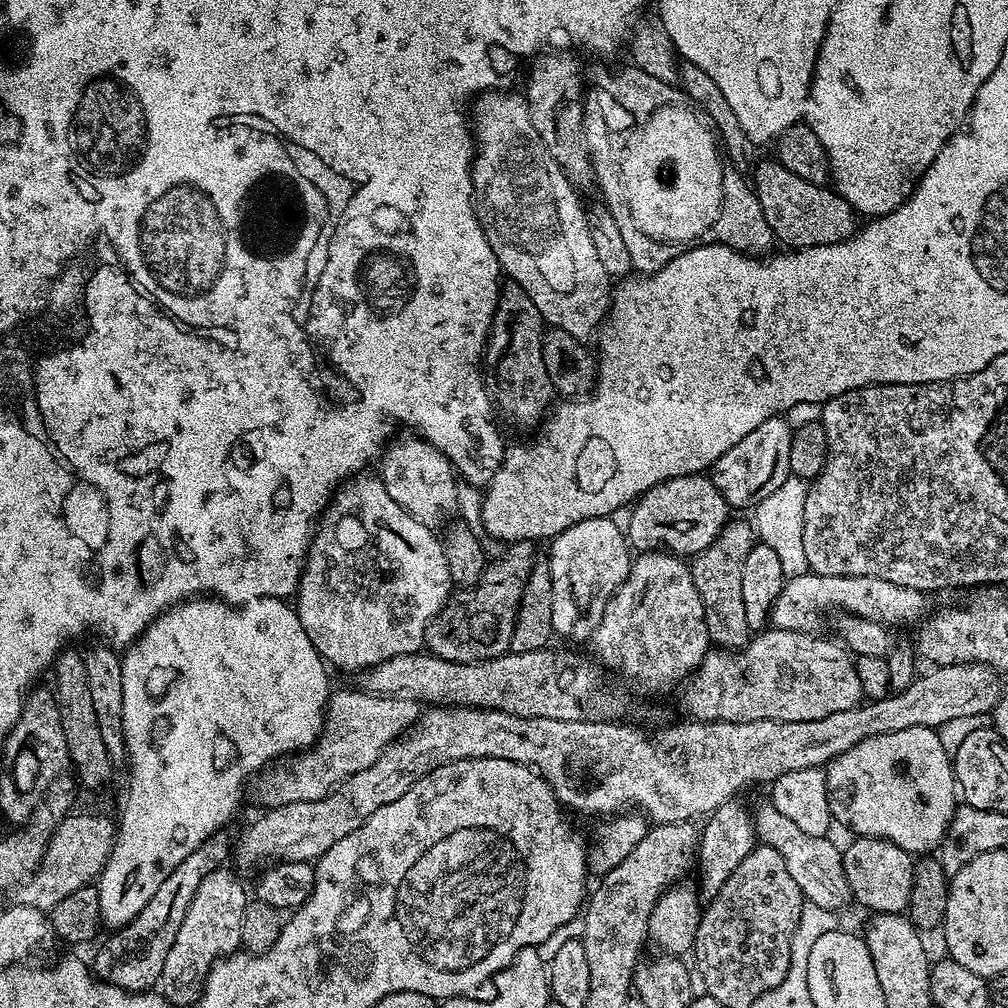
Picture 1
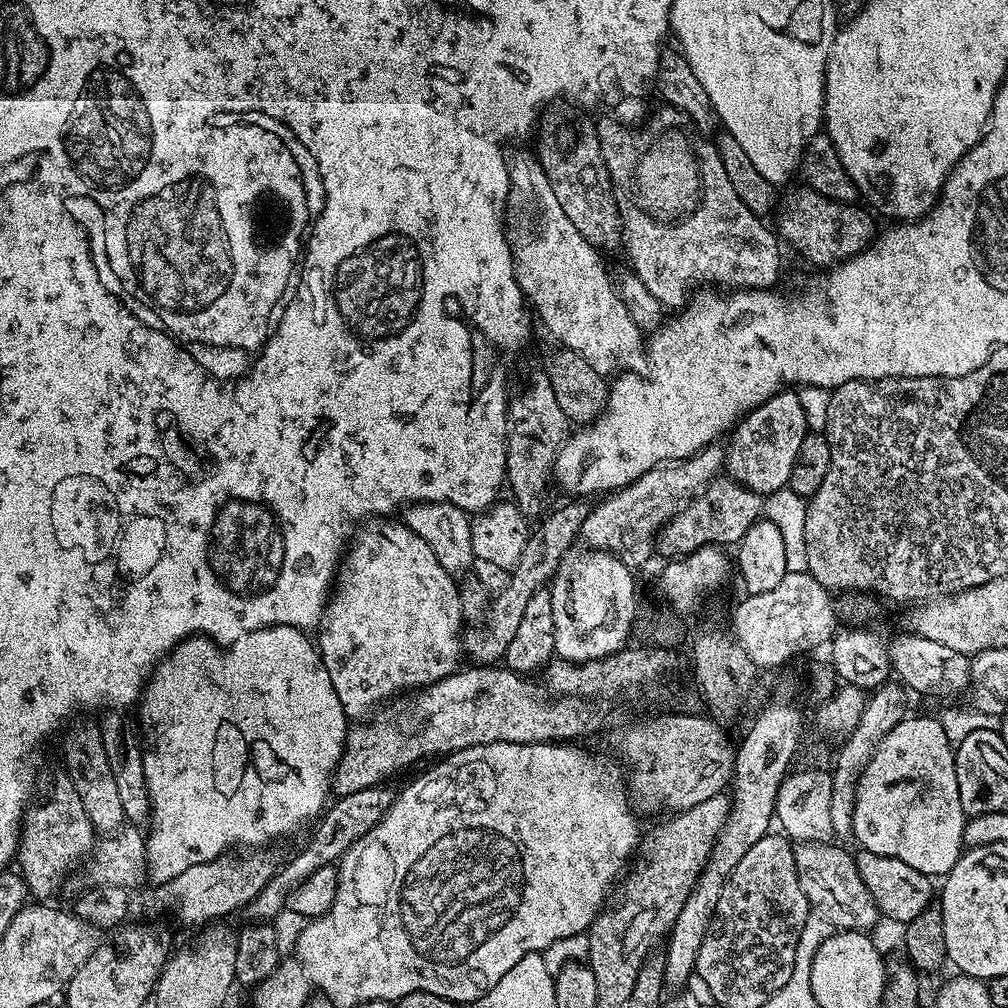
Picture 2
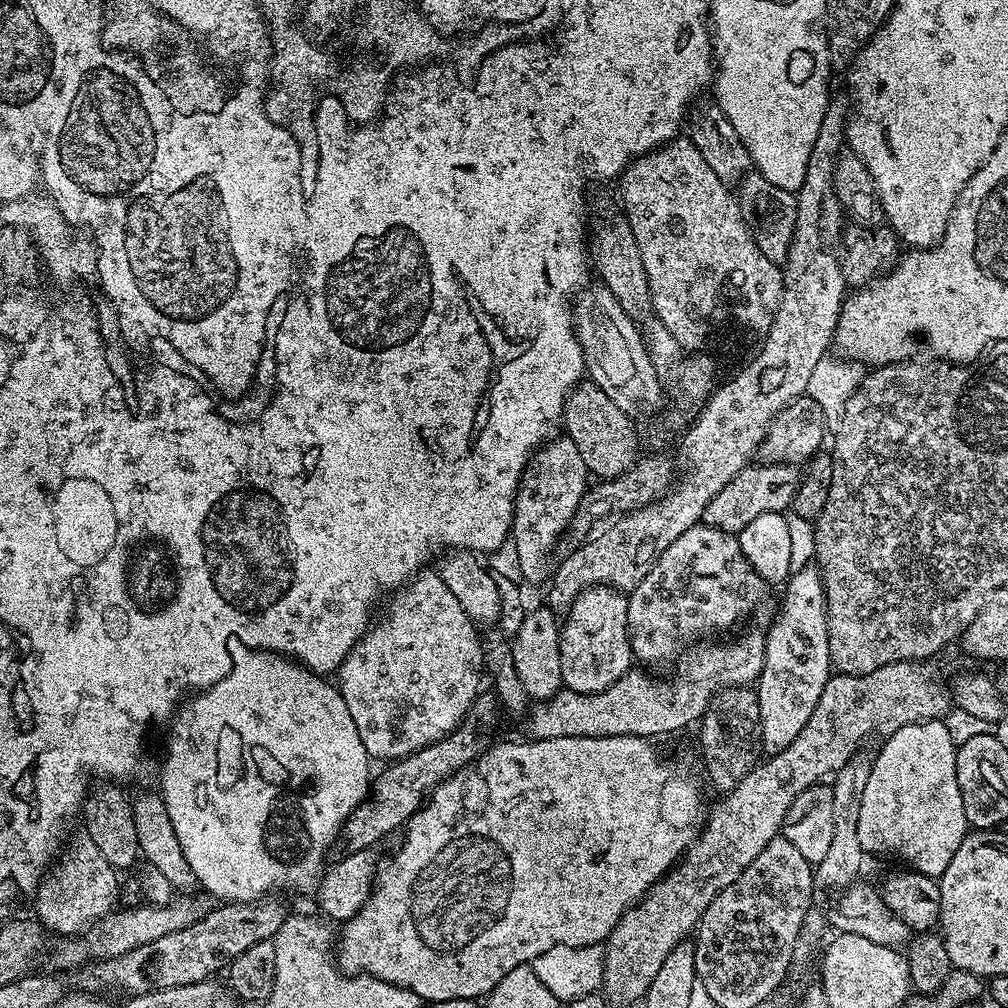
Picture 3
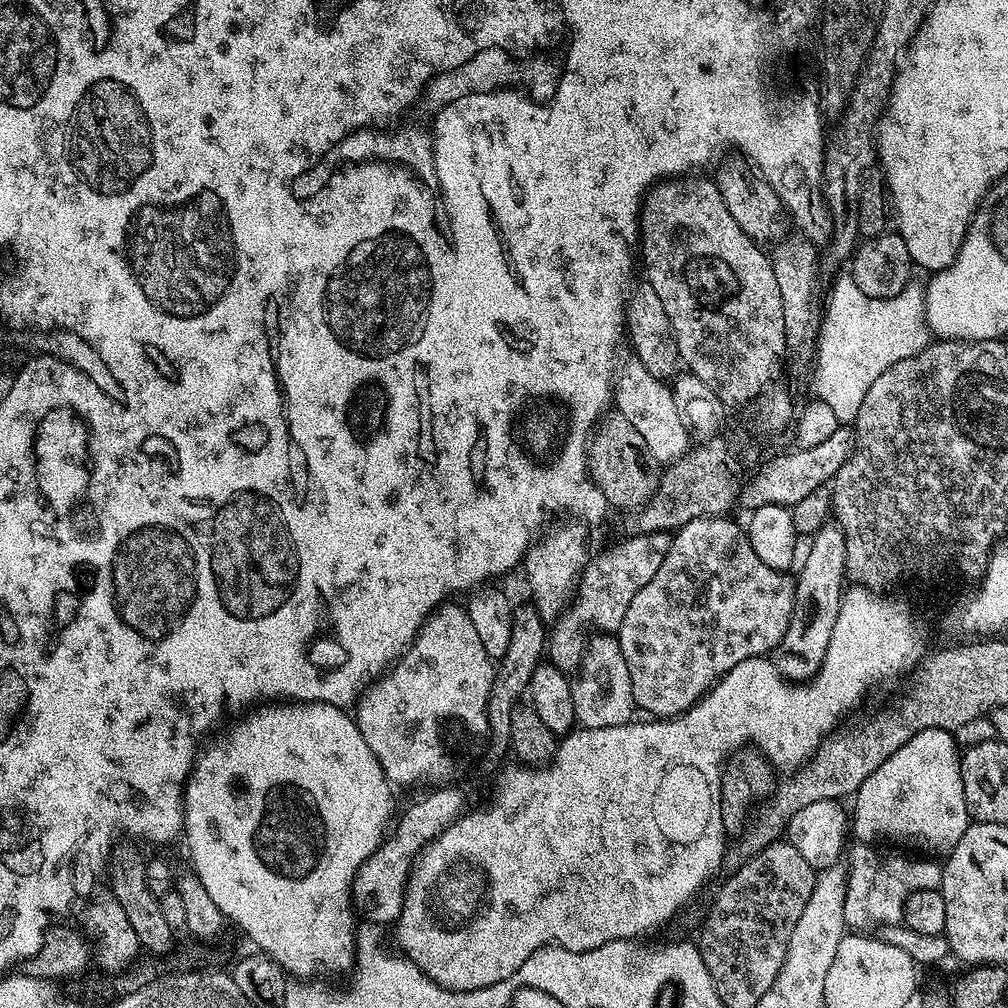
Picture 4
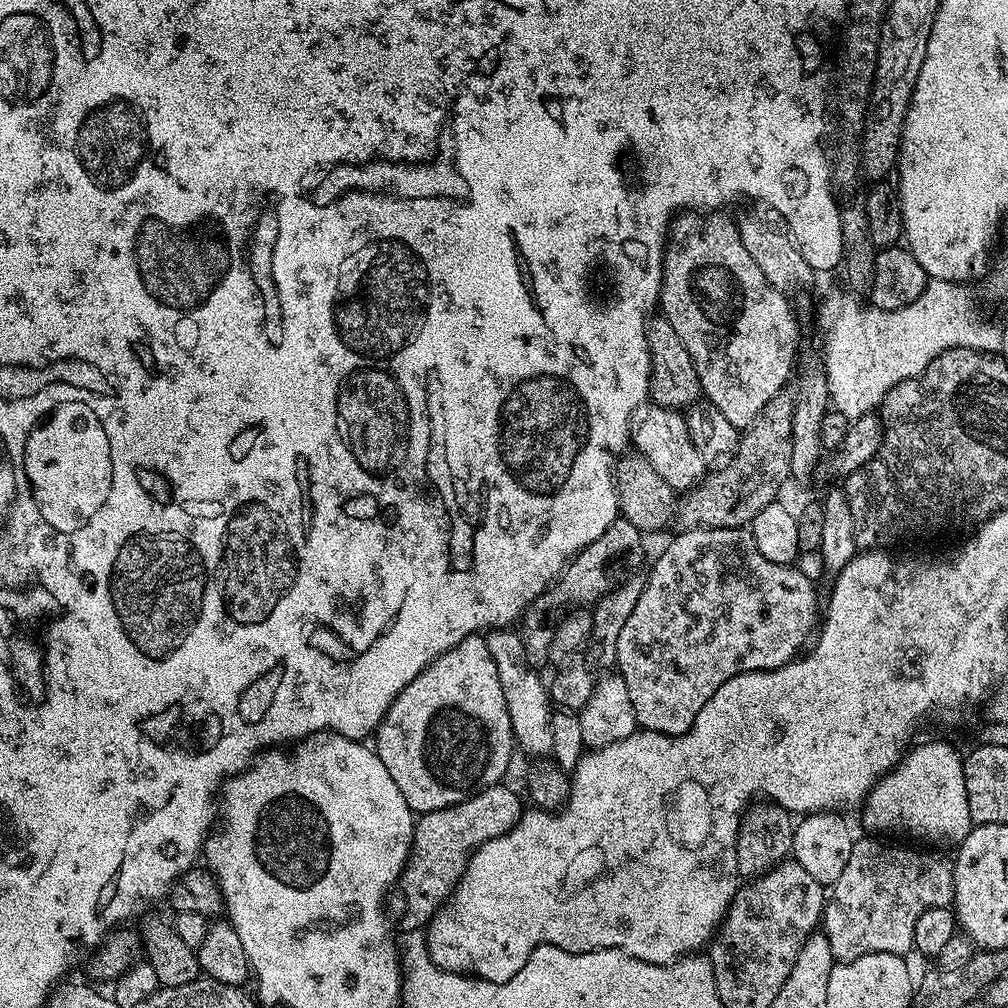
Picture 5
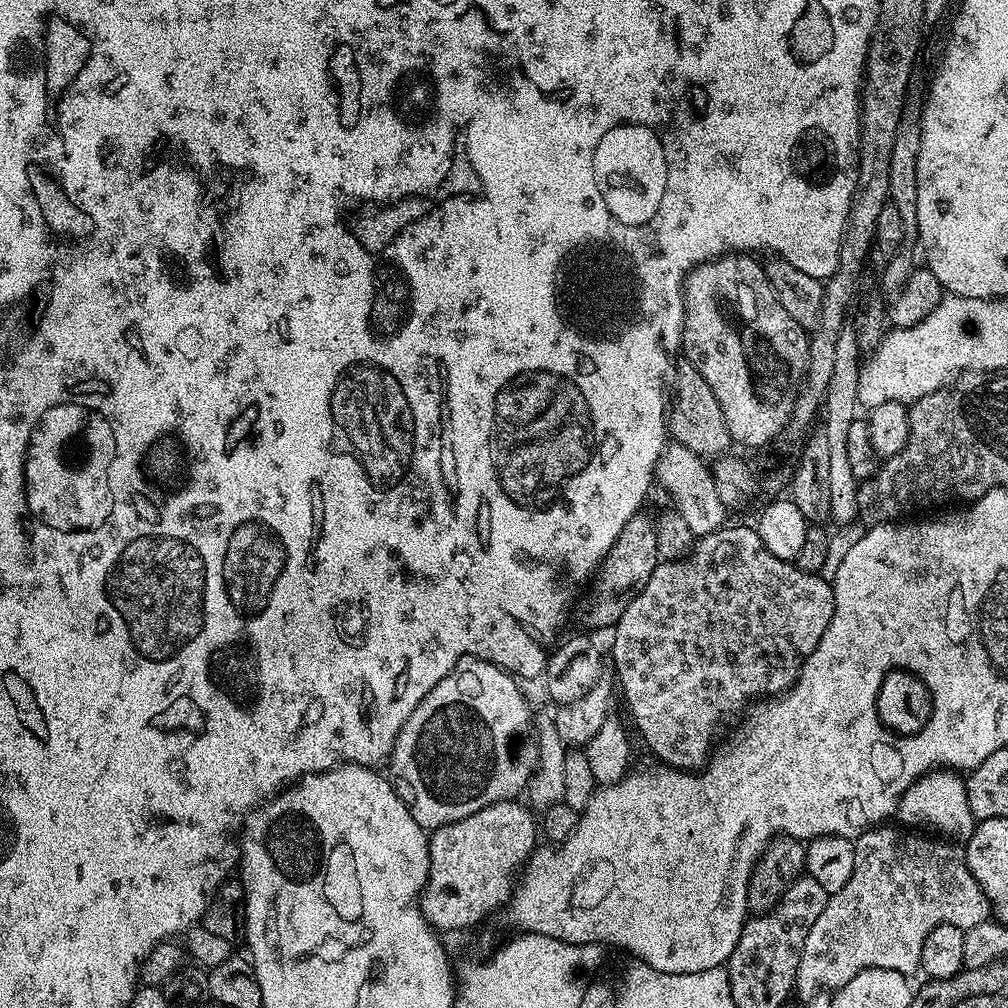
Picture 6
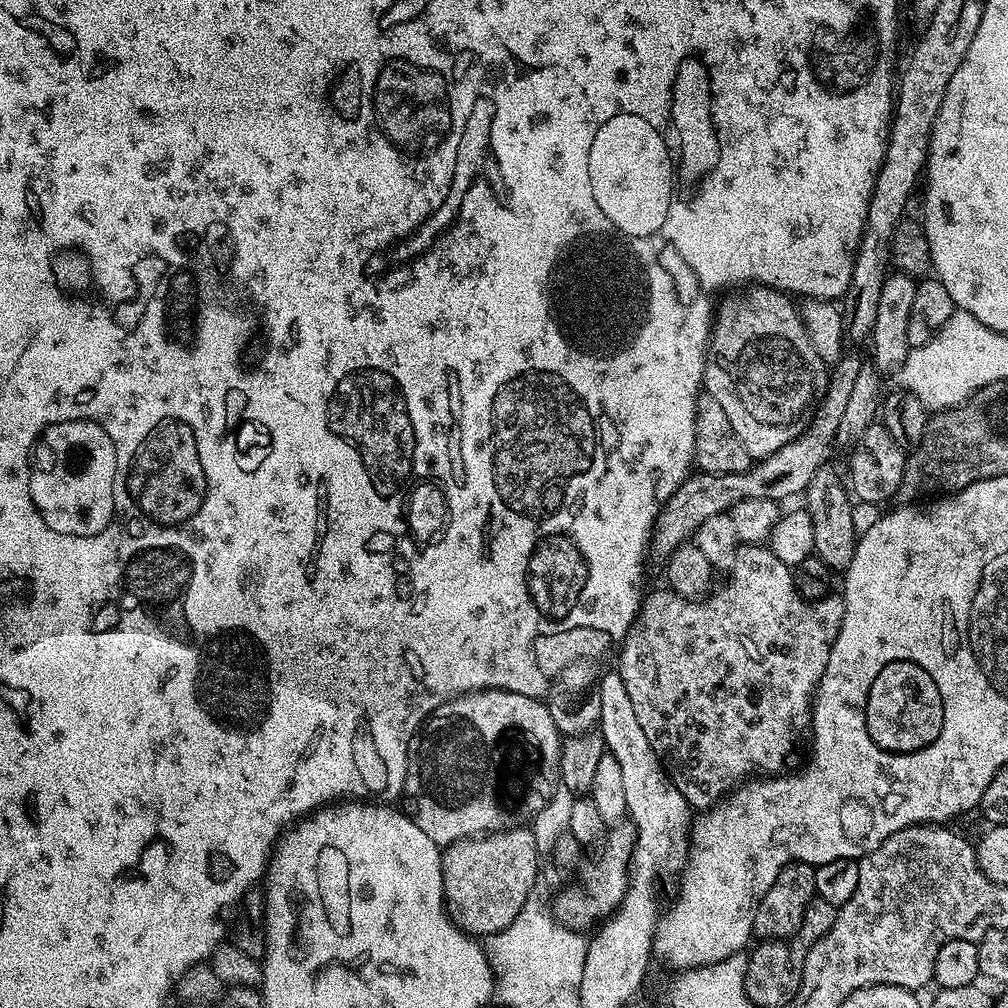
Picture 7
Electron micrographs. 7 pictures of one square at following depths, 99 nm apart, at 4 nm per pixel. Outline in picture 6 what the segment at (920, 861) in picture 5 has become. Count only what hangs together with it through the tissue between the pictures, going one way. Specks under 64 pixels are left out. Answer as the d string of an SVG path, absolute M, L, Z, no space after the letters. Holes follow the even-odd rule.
M892 826L869 828L855 837L854 874L850 874L850 882L846 882L842 890L829 895L825 910L815 919L802 946L795 983L795 991L801 992L801 997L846 986L854 974L862 974L862 970L871 968L915 973L920 967L922 942L926 942L926 934L930 934L934 926L953 924L967 930L989 919L988 899L974 874L970 874L965 849L959 843L888 827Z

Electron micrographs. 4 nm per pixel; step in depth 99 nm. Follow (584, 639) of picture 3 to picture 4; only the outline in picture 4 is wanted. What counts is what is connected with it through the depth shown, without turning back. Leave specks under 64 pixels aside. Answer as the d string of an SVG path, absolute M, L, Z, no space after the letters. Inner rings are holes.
M596 634L589 639L580 667L572 680L572 697L574 698L574 714L576 722L582 728L609 728L622 726L633 719L632 712L637 711L636 699L632 693L630 682L630 666L626 666L626 658L622 658L619 639L612 634Z

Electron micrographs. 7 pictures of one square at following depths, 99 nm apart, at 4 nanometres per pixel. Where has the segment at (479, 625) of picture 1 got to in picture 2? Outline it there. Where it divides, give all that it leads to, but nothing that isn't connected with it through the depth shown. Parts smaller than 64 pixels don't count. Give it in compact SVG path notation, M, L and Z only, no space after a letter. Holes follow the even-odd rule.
M572 498L567 501L561 508L553 507L539 521L540 524L531 529L525 549L522 551L521 558L516 566L511 569L508 585L500 592L500 597L491 601L488 616L485 618L483 627L471 628L463 633L462 652L469 661L475 662L480 666L492 666L497 662L503 661L506 650L510 642L514 639L514 634L518 634L518 626L522 622L522 614L526 610L530 598L538 590L548 588L553 576L556 575L558 566L564 561L565 556L573 551L577 543L582 522L586 522L590 511L589 505L583 499ZM553 511L553 512L552 512ZM552 512L552 513L551 513Z

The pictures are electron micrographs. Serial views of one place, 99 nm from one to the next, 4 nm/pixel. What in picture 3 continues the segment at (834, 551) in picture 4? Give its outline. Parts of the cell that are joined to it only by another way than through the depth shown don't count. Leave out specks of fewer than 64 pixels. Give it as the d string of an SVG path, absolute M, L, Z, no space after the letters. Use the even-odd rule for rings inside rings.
M809 566L797 573L792 574L786 581L786 589L788 593L784 596L784 609L780 612L780 617L772 624L772 629L767 629L764 639L764 665L760 671L760 679L755 681L754 691L756 693L756 705L760 708L760 729L762 730L762 738L760 743L765 753L781 752L786 746L790 746L790 742L794 742L794 738L798 738L798 734L802 734L802 726L806 726L810 714L814 714L814 706L818 706L818 698L822 698L822 690L826 690L826 682L828 677L833 675L834 669L832 659L830 658L830 634L828 633L828 602L824 596L824 579L820 576L819 567Z

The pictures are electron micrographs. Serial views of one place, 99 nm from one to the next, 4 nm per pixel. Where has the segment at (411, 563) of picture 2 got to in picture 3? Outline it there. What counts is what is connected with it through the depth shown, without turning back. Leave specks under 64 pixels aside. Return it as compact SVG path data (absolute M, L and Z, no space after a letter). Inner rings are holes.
M421 570L399 589L391 597L388 609L384 612L384 617L380 621L373 623L368 631L364 633L364 639L360 640L346 654L346 658L340 663L338 669L338 687L342 698L346 702L346 710L350 710L350 718L354 718L354 726L358 729L358 738L362 738L362 746L366 746L369 757L373 761L384 760L382 762L393 762L403 759L404 756L412 755L416 751L422 750L428 744L437 743L446 736L453 735L453 732L464 721L464 716L470 710L475 698L482 691L480 679L486 676L484 669L481 633L477 625L472 623L472 619L462 610L458 598L454 598L454 593L442 582L439 571Z

